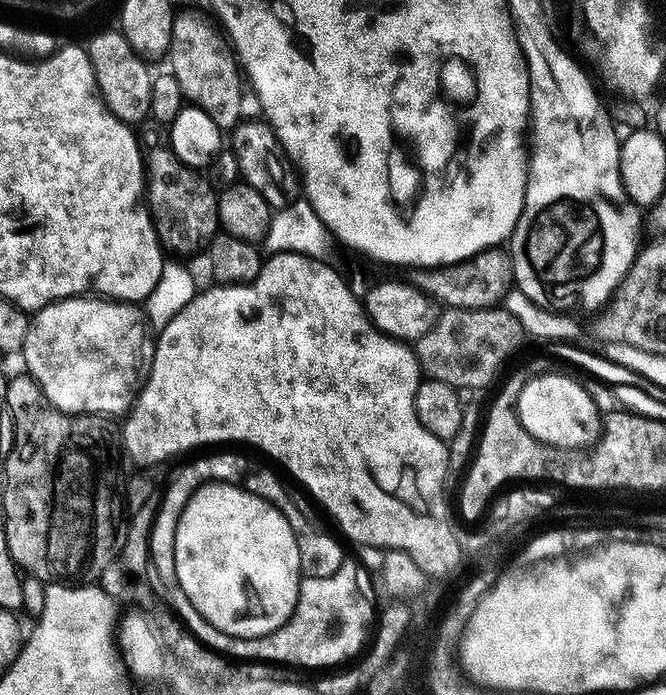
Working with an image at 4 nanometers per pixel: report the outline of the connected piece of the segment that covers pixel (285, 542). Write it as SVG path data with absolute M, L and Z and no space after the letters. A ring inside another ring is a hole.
M203 484L186 502L174 534L174 566L176 580L194 610L226 634L258 638L278 630L294 614L302 579L294 530L271 502L240 484Z

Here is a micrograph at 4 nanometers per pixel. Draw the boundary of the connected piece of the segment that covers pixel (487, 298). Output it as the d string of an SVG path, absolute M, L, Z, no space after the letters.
M503 247L487 248L469 260L442 264L439 268L407 269L406 282L422 294L431 296L437 305L450 308L495 308L513 285L512 257Z

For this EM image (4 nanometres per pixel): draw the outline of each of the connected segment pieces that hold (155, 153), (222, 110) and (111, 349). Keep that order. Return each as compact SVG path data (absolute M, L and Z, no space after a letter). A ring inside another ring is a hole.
M164 146L164 148L152 148L143 153L144 157L144 175L146 177L146 207L148 209L149 214L152 216L152 225L156 227L156 237L159 238L161 245L165 249L170 248L174 252L196 252L205 247L211 241L212 237L217 235L218 229L220 228L220 219L218 218L218 206L216 205L218 199L218 192L215 187L207 179L204 180L199 171L197 169L191 168L190 166L186 166L181 162L181 160L173 154L171 147Z
M177 13L173 17L171 46L168 47L166 60L172 63L171 74L174 78L178 78L178 86L182 86L185 101L210 114L211 120L221 130L231 130L242 119L240 113L244 108L244 92L240 89L242 72L227 41L218 30L217 32L198 14Z
M71 296L65 300L59 300L40 308L29 319L26 330L26 342L22 349L27 375L32 376L38 382L42 394L46 394L48 401L58 410L73 414L103 414L112 418L115 412L127 413L136 396L140 393L140 387L148 377L148 371L152 369L152 350L154 344L138 344L142 338L134 338L132 342L118 340L114 344L114 336L106 340L96 340L92 350L86 348L86 316L80 316L80 296Z

